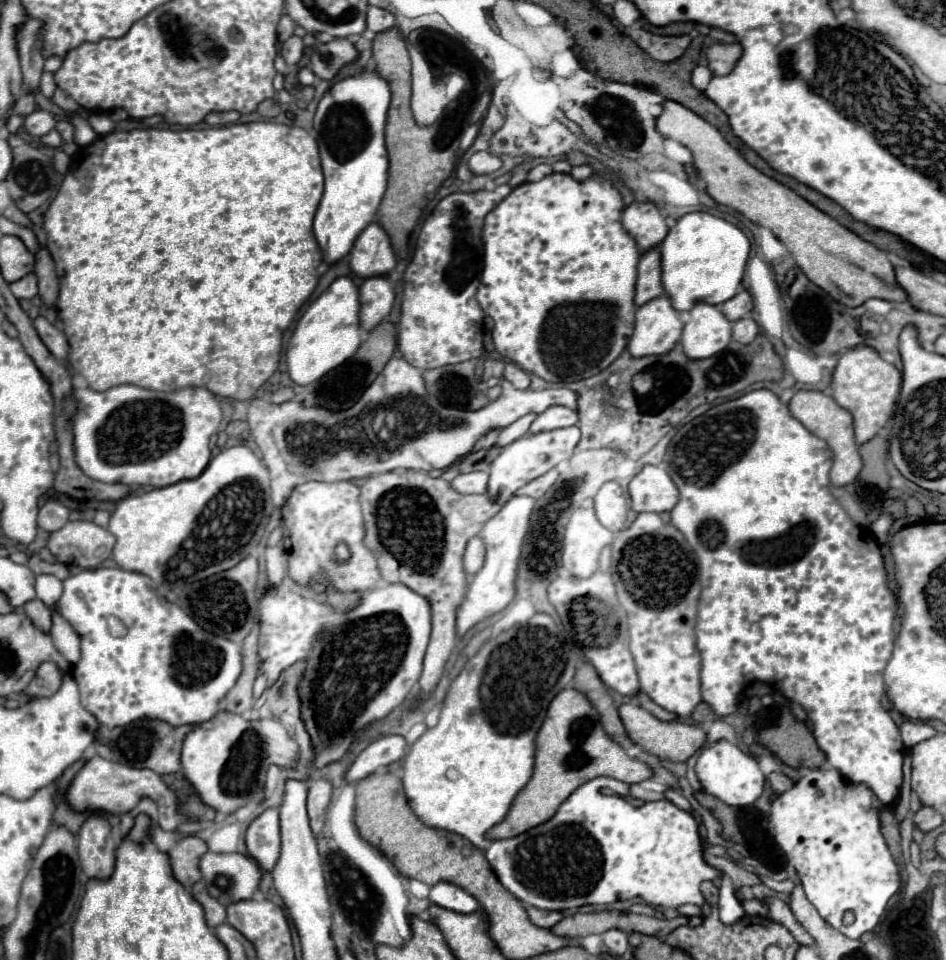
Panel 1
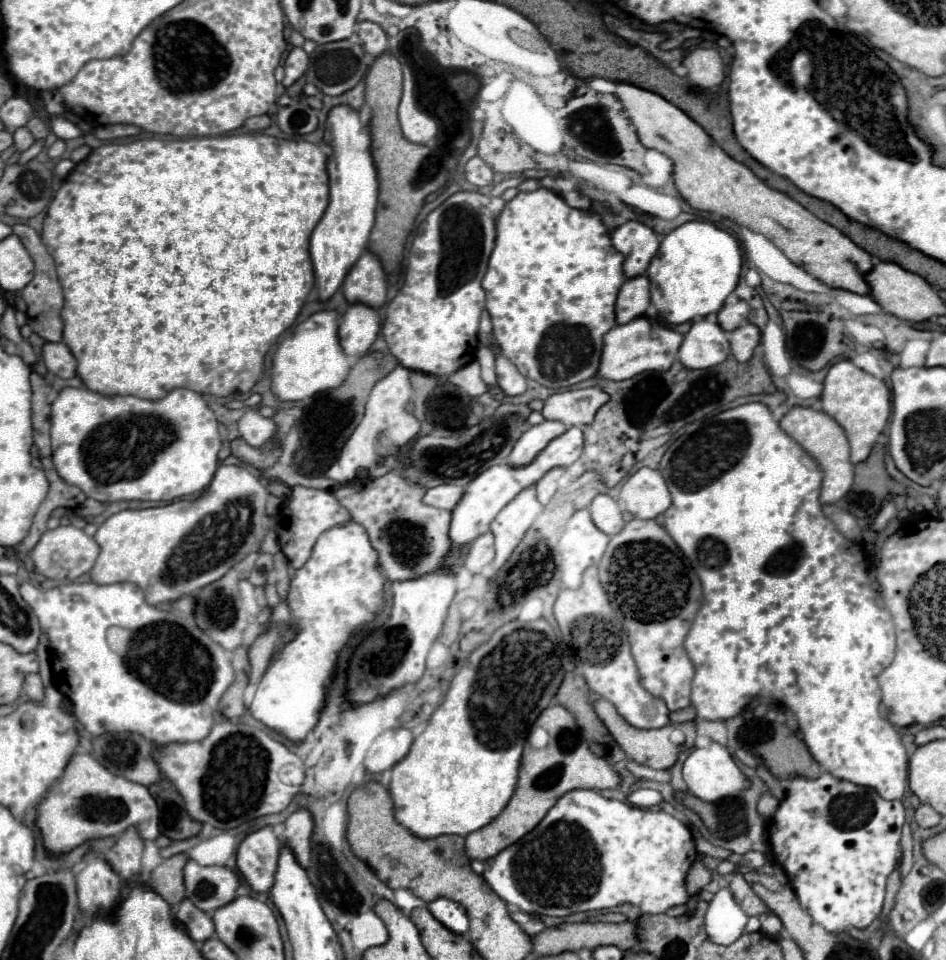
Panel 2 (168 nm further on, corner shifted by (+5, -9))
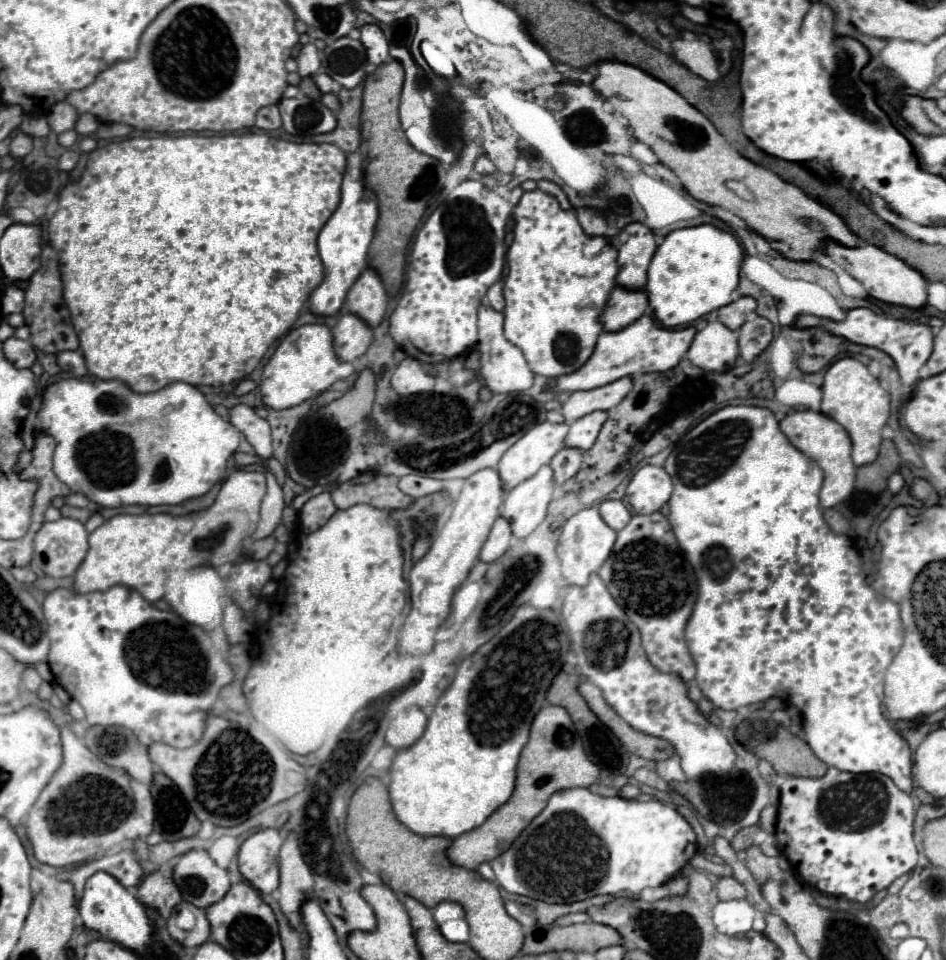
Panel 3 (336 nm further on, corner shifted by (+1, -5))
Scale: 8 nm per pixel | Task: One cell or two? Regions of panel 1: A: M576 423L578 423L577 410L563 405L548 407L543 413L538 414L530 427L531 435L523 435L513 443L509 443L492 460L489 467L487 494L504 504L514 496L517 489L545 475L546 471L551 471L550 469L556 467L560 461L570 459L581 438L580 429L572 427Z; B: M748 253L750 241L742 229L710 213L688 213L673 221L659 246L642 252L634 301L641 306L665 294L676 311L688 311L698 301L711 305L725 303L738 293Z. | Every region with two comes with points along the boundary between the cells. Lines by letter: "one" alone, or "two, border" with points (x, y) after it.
A: two, border (571, 427), (562, 426), (531, 434)
B: two, border (659, 246), (661, 283), (665, 293)

